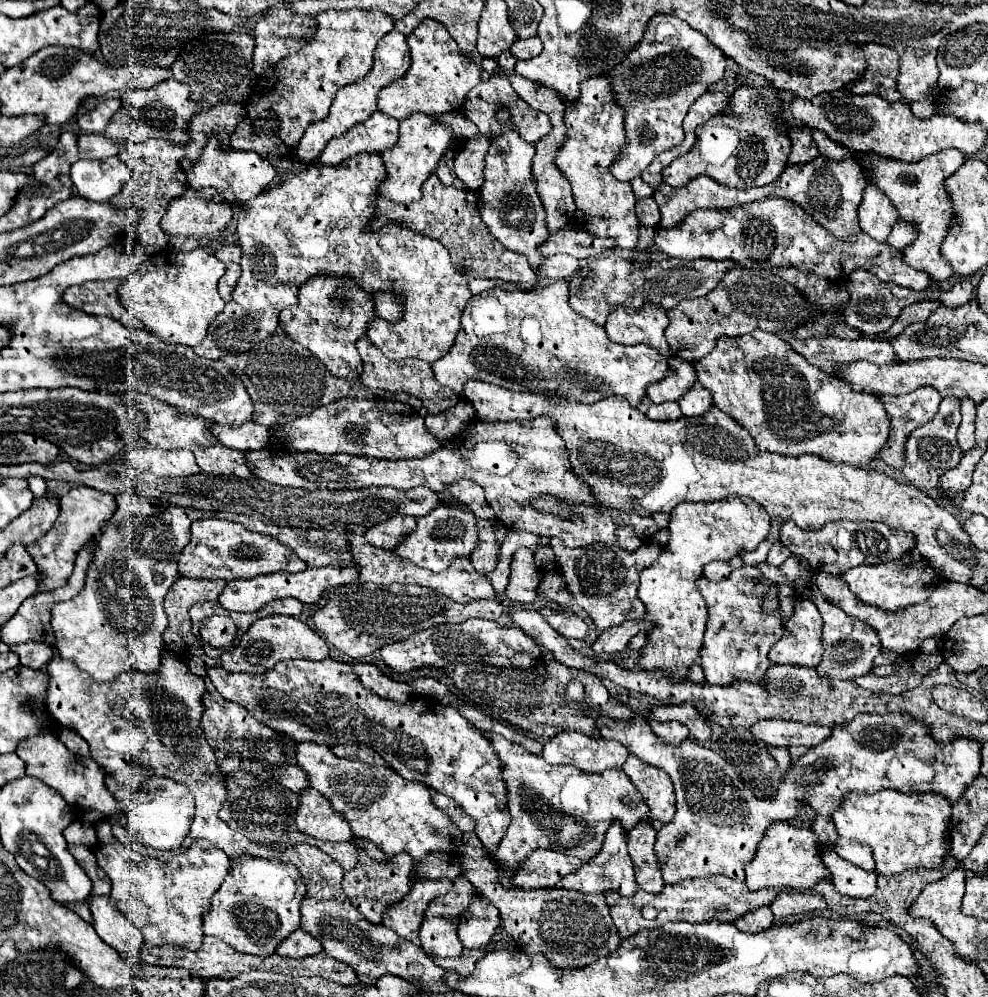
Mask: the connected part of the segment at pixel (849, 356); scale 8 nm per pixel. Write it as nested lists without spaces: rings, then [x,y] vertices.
[[[779,333],[779,337],[789,341],[789,345],[797,353],[801,353],[811,365],[835,377],[835,367],[847,365],[851,361],[871,361],[877,365],[899,363],[899,357],[895,357],[889,341],[873,341],[865,337],[853,341],[843,341],[837,337],[797,341],[791,333]]]

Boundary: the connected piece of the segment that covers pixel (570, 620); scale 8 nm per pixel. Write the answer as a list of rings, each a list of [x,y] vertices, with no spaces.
[[[543,609],[541,615],[551,623],[551,627],[561,633],[563,637],[567,639],[579,639],[583,641],[589,633],[589,627],[585,621],[581,621],[577,615],[573,613],[563,613],[563,611],[549,611],[549,609]]]

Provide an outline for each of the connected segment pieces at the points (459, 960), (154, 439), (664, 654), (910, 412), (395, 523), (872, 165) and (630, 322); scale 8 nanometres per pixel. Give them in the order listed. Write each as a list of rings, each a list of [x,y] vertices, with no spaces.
[[[463,949],[461,955],[455,957],[455,959],[441,959],[441,957],[431,957],[431,959],[441,969],[455,971],[459,975],[459,979],[465,979],[465,977],[469,977],[473,973],[475,963],[487,953],[489,953],[489,949]]]
[[[125,391],[125,393],[117,393],[119,397],[123,395],[127,405],[131,405],[131,409],[135,409],[135,413],[143,411],[147,417],[147,425],[141,433],[141,439],[145,439],[149,445],[153,447],[161,447],[161,449],[189,449],[195,459],[197,465],[201,467],[203,473],[209,475],[235,475],[241,479],[249,479],[253,477],[247,459],[245,459],[245,451],[235,451],[229,449],[225,445],[221,445],[215,435],[211,435],[213,429],[213,421],[207,421],[203,417],[195,417],[191,413],[179,413],[179,409],[167,405],[165,401],[159,401],[147,393],[135,393],[135,391]]]
[[[727,497],[711,503],[679,503],[671,511],[671,539],[667,549],[651,567],[641,571],[639,599],[647,607],[645,619],[655,625],[653,633],[647,635],[647,645],[643,647],[643,669],[651,671],[661,667],[671,671],[675,679],[687,677],[687,667],[699,661],[707,623],[707,607],[697,587],[703,567],[711,561],[729,561],[739,553],[755,551],[757,545],[769,537],[769,529],[771,517],[767,511],[747,497]]]
[[[919,387],[909,395],[879,395],[883,407],[891,419],[891,433],[887,445],[879,451],[879,457],[885,465],[893,469],[903,467],[903,443],[909,433],[927,421],[931,421],[939,409],[941,395],[933,387]]]
[[[395,515],[391,519],[371,527],[365,533],[365,539],[375,547],[395,551],[395,547],[403,541],[403,537],[407,537],[407,533],[413,533],[413,529],[415,529],[415,517]]]
[[[813,131],[813,139],[819,147],[819,153],[827,155],[829,159],[839,161],[839,159],[847,157],[847,153],[853,155],[863,165],[867,179],[873,181],[891,199],[891,203],[897,207],[899,217],[917,223],[919,235],[913,241],[913,245],[909,245],[903,251],[903,257],[911,267],[925,271],[927,275],[931,275],[933,281],[945,281],[945,279],[955,275],[955,271],[951,271],[951,265],[947,265],[947,261],[943,261],[943,255],[939,255],[939,249],[941,249],[941,243],[947,237],[949,229],[957,225],[957,215],[955,215],[955,209],[951,205],[951,197],[947,195],[945,179],[951,177],[965,163],[963,153],[959,153],[957,149],[947,149],[947,151],[933,153],[933,155],[917,161],[917,163],[903,163],[903,161],[885,159],[885,157],[875,157],[871,153],[859,157],[859,155],[851,153],[849,149],[837,145],[835,141],[831,141],[821,131]]]
[[[647,303],[639,311],[617,307],[607,317],[605,331],[615,343],[647,343],[669,357],[671,351],[663,335],[667,323],[669,319],[665,309],[659,309],[655,303]]]

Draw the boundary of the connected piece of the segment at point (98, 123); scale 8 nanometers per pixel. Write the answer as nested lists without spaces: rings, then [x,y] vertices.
[[[105,99],[97,105],[95,111],[83,115],[79,119],[79,127],[83,133],[103,133],[111,117],[121,109],[123,101],[121,99]]]

